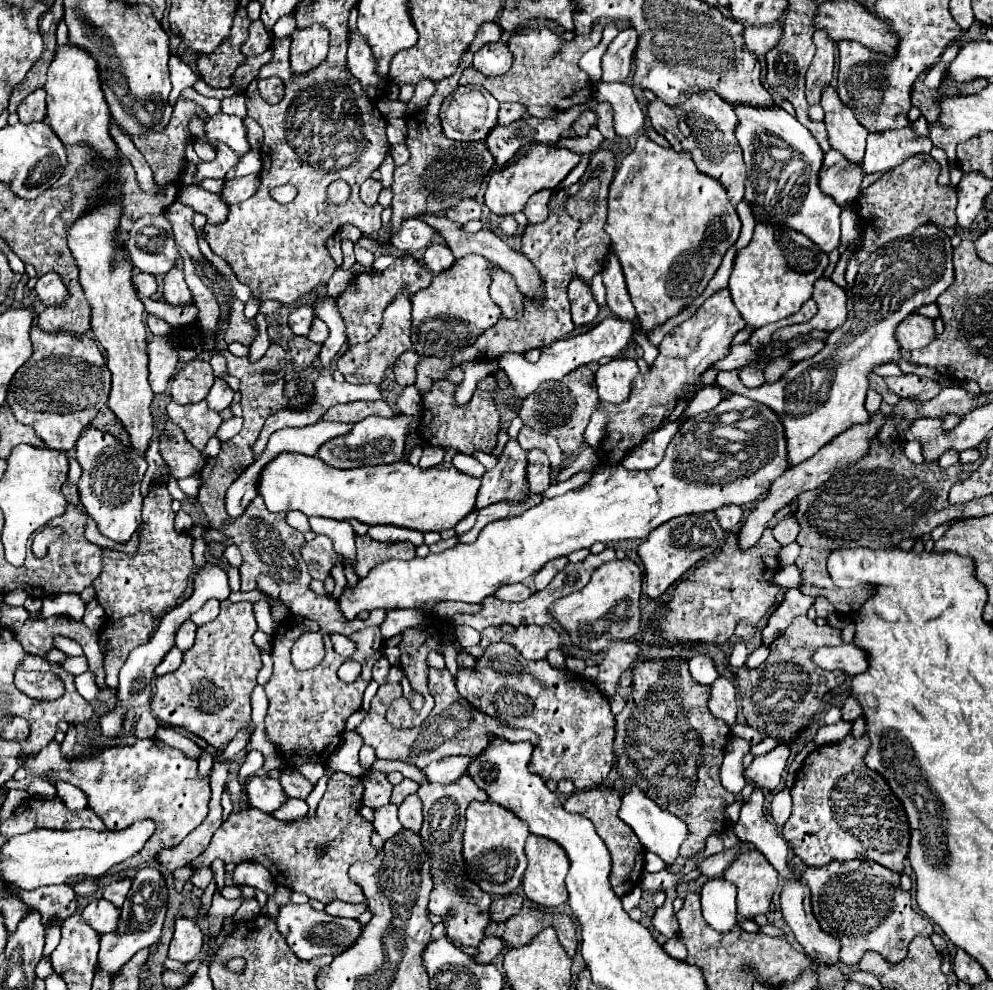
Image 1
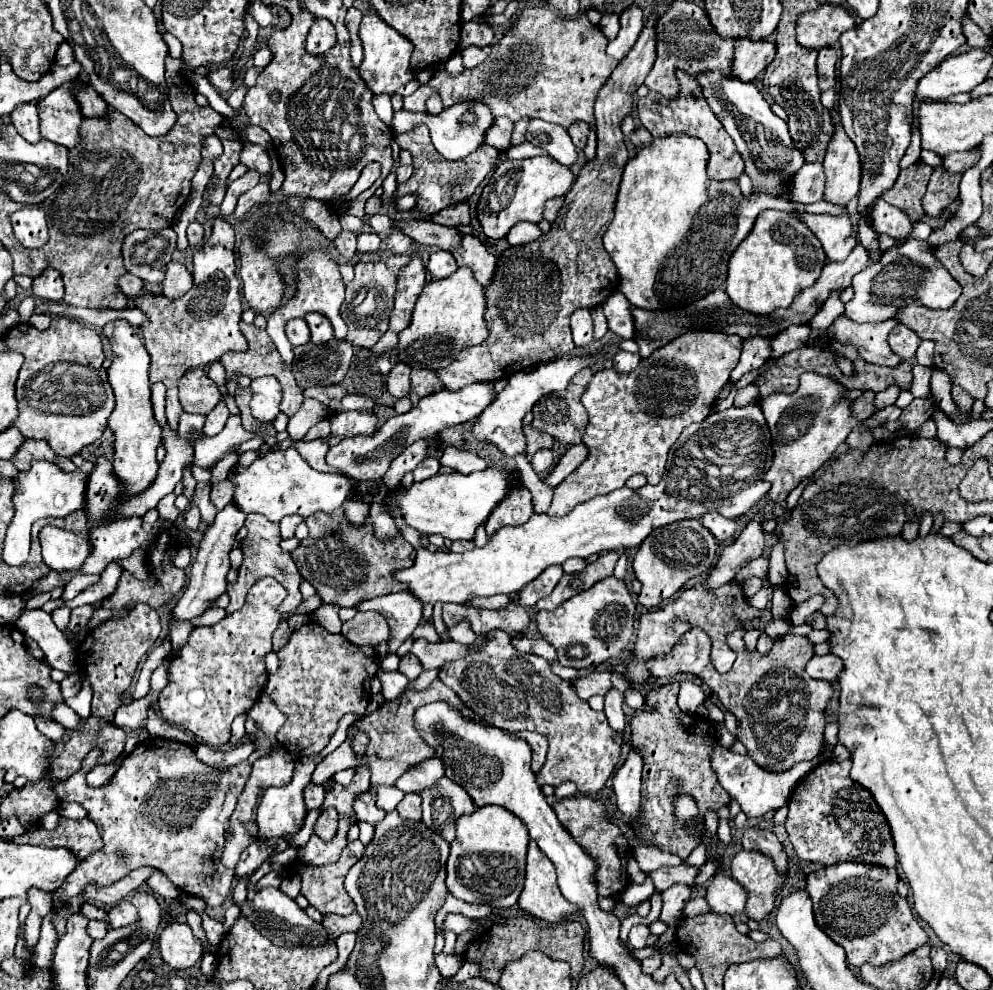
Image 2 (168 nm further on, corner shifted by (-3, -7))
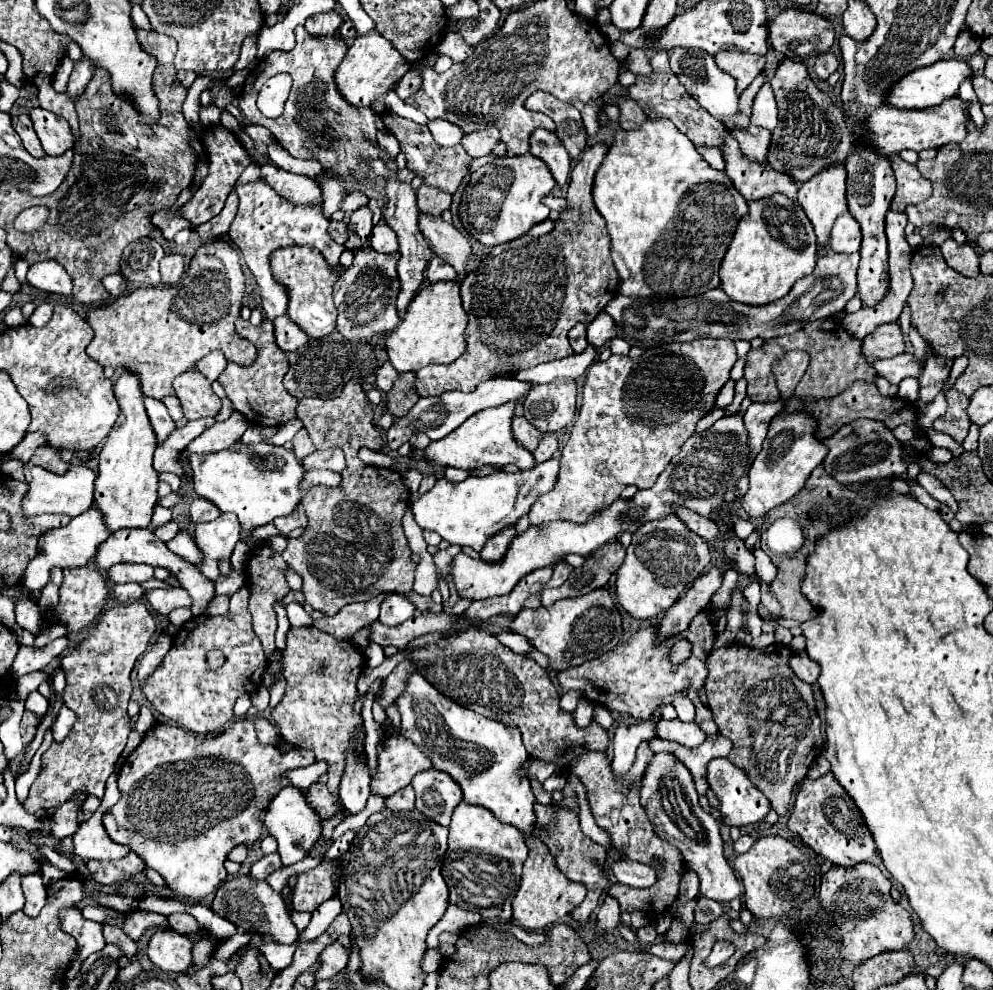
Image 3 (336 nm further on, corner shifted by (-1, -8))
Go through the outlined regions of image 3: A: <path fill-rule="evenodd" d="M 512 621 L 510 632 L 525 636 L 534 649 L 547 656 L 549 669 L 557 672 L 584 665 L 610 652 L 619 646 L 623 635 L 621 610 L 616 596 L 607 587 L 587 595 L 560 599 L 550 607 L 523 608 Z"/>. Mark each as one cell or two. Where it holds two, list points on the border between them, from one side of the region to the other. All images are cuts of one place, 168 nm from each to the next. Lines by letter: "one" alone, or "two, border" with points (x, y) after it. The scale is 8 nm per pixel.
A: one

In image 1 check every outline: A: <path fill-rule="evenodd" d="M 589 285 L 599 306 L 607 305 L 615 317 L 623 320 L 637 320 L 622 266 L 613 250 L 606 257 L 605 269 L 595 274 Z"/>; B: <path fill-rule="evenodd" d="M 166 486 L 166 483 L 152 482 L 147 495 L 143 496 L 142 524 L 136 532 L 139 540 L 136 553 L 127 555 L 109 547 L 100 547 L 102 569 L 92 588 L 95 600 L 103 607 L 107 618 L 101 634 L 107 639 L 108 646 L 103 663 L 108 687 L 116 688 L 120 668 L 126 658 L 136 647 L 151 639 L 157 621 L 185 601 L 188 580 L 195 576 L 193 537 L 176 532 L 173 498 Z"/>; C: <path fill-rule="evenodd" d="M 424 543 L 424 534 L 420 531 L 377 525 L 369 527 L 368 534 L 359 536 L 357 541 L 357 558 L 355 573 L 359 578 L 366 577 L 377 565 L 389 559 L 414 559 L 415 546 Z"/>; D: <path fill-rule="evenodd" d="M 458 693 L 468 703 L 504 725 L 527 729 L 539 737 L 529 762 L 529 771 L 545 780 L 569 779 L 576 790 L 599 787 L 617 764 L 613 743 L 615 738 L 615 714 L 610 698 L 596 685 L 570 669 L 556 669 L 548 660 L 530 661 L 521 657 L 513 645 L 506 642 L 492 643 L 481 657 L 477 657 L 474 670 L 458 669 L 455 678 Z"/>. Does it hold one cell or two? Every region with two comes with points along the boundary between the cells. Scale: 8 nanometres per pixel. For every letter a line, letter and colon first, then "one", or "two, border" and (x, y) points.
A: two, border (602, 272), (605, 288), (606, 304)
B: two, border (106, 619), (148, 611), (156, 622)
C: two, border (367, 535), (380, 541), (408, 540), (415, 545)
D: one

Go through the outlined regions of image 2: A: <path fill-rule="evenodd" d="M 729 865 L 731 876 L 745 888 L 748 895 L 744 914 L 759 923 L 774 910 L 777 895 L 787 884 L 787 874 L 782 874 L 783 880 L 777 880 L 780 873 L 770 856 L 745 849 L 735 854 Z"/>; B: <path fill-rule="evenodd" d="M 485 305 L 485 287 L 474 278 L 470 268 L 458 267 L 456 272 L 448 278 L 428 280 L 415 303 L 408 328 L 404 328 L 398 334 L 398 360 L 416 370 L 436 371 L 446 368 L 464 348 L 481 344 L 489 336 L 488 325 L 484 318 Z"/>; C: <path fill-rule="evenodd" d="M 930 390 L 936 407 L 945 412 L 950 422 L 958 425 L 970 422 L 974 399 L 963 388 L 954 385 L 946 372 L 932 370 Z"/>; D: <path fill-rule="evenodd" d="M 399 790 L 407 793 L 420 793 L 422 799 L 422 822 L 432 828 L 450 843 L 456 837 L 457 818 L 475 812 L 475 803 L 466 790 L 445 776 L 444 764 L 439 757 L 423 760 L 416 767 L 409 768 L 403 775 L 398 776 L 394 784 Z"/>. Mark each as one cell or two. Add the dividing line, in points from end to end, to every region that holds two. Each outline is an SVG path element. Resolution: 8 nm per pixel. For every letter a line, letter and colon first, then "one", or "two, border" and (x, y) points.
A: one
B: one
C: two, border (954, 385), (950, 390), (950, 395), (956, 406), (956, 411), (946, 414)
D: two, border (444, 776), (431, 786), (419, 792)

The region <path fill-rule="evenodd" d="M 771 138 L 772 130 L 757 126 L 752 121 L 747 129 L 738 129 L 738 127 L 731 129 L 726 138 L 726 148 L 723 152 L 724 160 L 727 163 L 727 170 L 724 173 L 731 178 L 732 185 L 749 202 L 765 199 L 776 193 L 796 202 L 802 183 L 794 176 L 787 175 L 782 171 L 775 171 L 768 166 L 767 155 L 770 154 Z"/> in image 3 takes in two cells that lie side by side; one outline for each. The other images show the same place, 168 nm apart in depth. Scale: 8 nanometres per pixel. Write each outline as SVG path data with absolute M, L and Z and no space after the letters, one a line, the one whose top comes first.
M749 123L749 128L730 130L732 137L739 142L739 149L743 156L750 157L752 161L768 166L767 155L770 154L772 130Z
M728 134L726 138L723 154L727 163L724 173L749 202L774 196L776 193L796 202L802 183L794 176L775 171L769 166L752 161L750 157L743 156L739 142L732 134Z

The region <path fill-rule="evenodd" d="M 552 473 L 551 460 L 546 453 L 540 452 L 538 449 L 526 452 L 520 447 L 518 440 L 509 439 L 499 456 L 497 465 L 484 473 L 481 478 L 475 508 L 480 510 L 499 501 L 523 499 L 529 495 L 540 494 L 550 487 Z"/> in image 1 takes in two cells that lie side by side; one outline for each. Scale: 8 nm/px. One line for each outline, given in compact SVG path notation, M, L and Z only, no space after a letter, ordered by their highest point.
M509 439L497 465L481 478L475 508L480 510L492 503L529 496L526 466L527 452L518 440Z
M538 449L527 452L526 479L529 495L546 491L552 483L552 473L551 460L546 453Z

